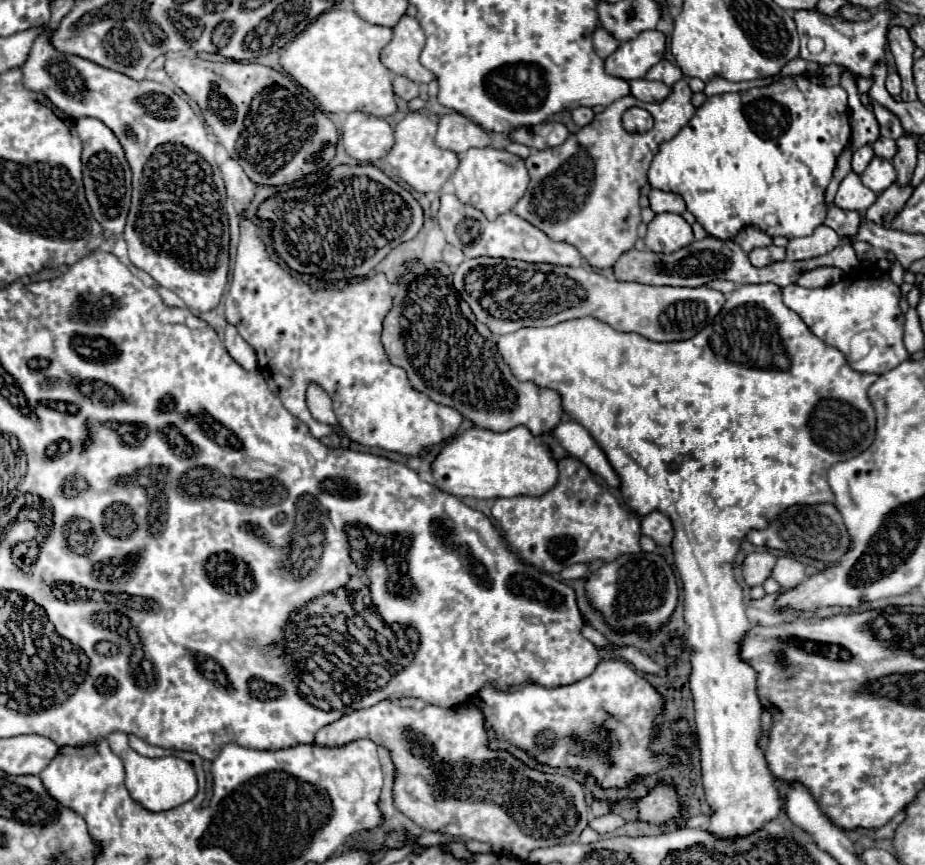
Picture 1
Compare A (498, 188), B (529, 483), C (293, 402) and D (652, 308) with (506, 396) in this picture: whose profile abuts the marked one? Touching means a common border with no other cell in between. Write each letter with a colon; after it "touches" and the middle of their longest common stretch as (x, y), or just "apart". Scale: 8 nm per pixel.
A: apart
B: touches (508, 429)
C: touches (406, 373)
D: touches (471, 308)

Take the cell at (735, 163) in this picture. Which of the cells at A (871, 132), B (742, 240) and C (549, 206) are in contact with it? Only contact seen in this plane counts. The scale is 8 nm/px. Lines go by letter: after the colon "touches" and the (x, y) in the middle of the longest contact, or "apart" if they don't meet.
A: touches (848, 112)
B: touches (756, 228)
C: touches (666, 141)

